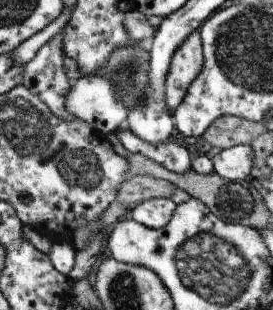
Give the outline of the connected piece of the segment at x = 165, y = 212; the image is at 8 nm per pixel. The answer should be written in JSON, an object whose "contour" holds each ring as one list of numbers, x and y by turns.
{"contour":[[171,198,145,200,129,210,128,216,146,228,159,229,171,221,177,206]]}

